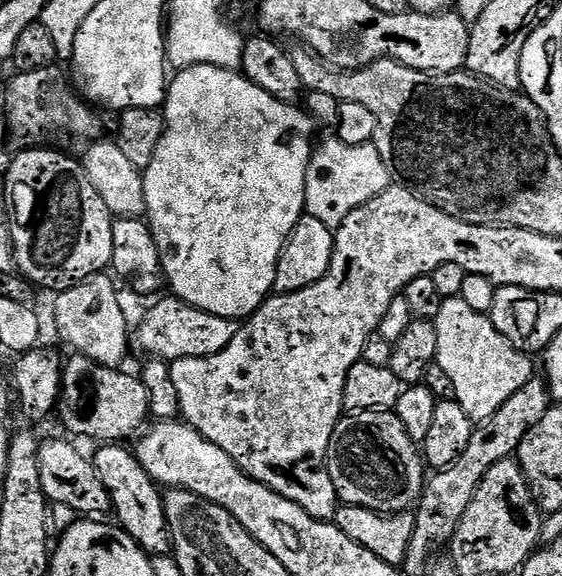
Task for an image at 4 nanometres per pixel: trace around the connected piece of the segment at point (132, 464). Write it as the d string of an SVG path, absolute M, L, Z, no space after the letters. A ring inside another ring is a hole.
M106 443L101 446L92 460L98 477L110 496L113 516L118 516L117 524L126 532L145 553L166 555L171 552L170 528L164 515L162 493L148 471L138 462L137 456L118 443Z

